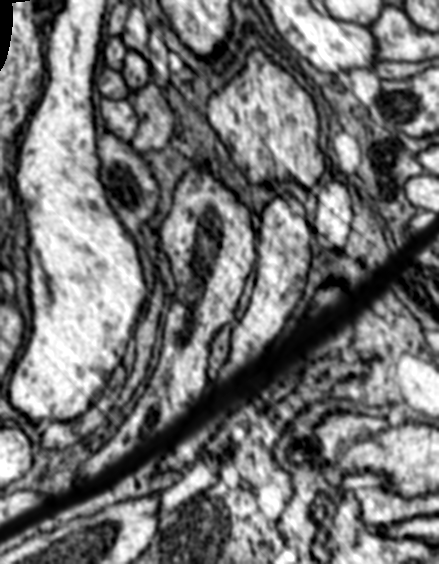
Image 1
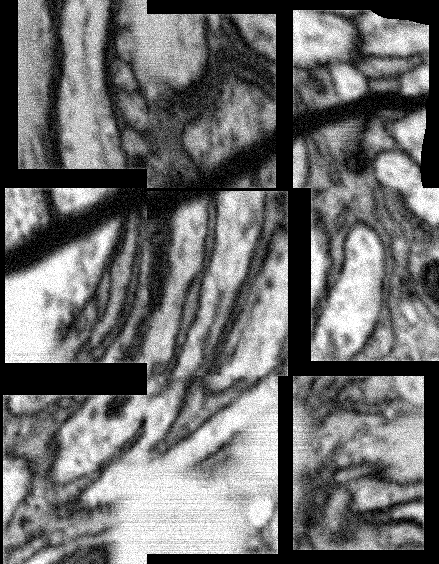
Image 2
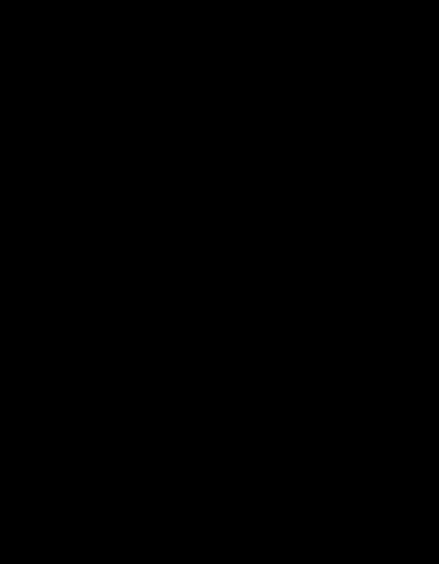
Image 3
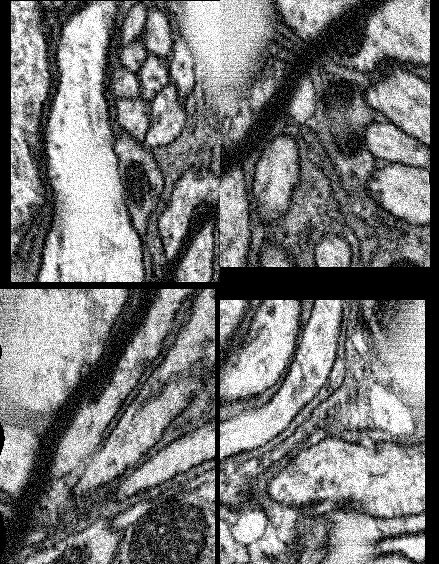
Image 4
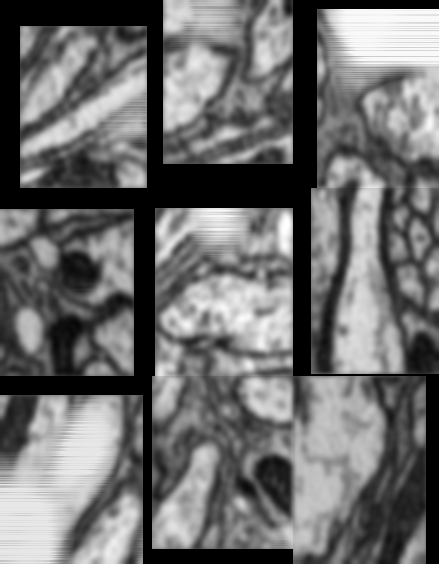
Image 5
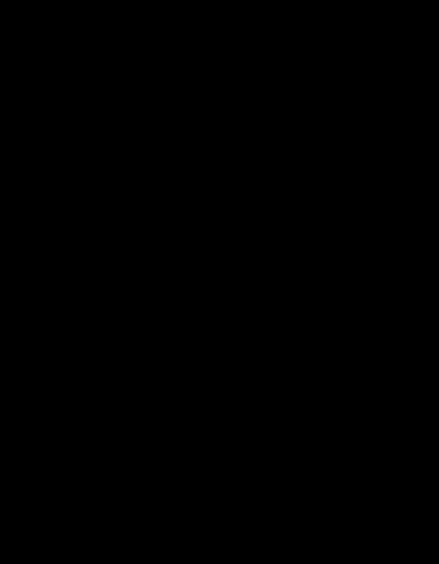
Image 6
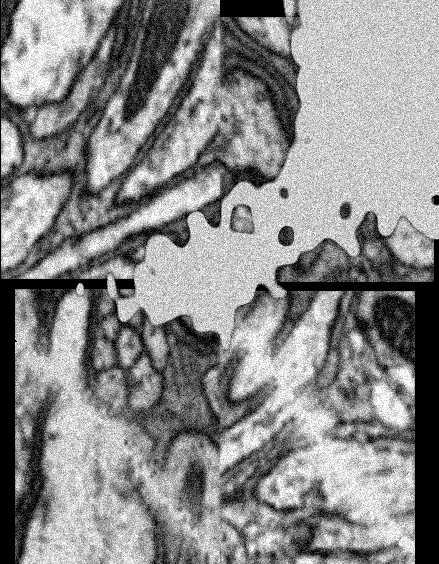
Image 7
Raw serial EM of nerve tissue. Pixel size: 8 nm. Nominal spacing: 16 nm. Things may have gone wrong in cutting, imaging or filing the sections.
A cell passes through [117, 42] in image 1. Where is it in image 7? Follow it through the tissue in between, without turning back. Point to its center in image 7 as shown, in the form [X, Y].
[111, 325]

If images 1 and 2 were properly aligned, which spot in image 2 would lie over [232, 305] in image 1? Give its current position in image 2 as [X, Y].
[199, 247]

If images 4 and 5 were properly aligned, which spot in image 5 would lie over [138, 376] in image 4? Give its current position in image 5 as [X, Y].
[35, 40]

